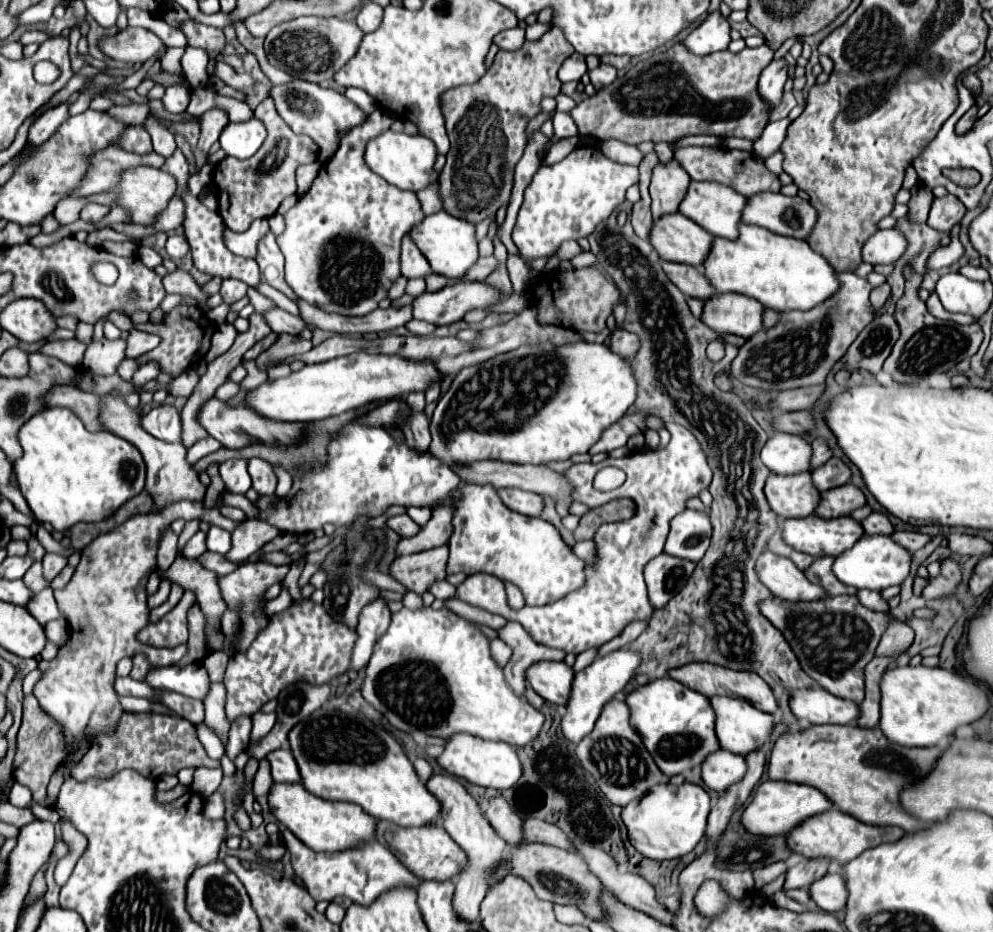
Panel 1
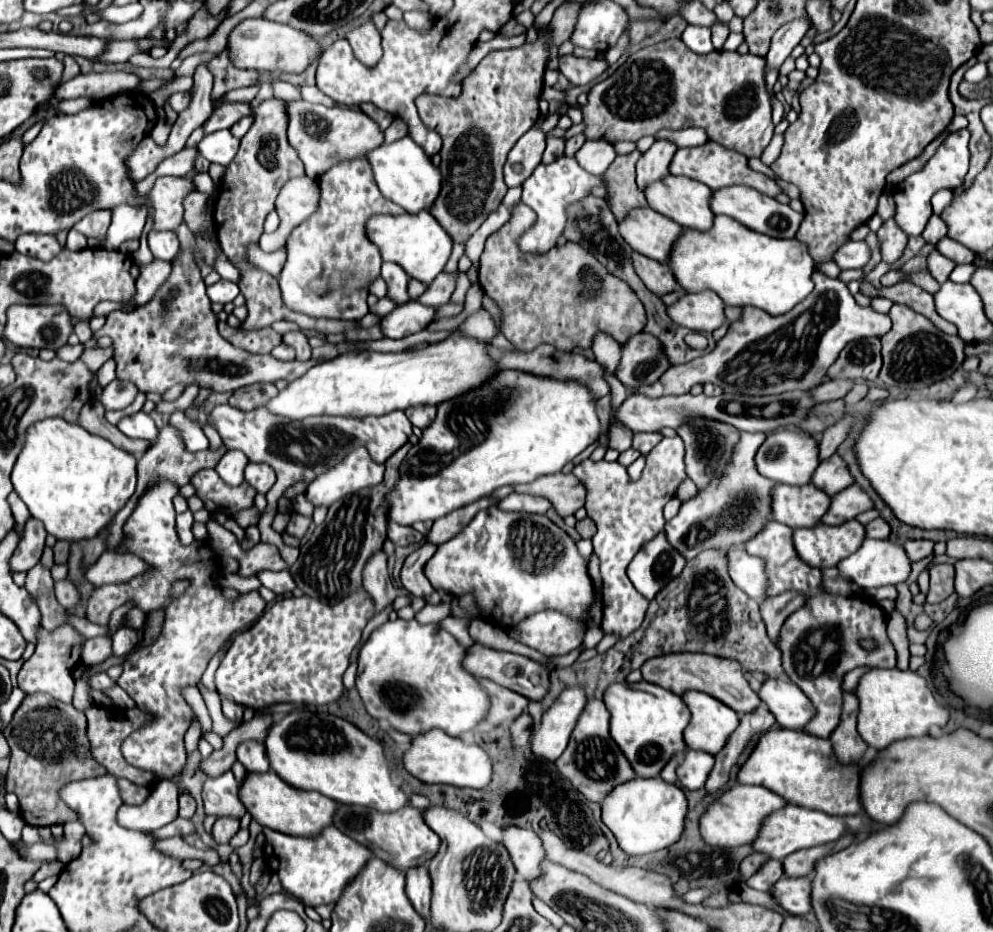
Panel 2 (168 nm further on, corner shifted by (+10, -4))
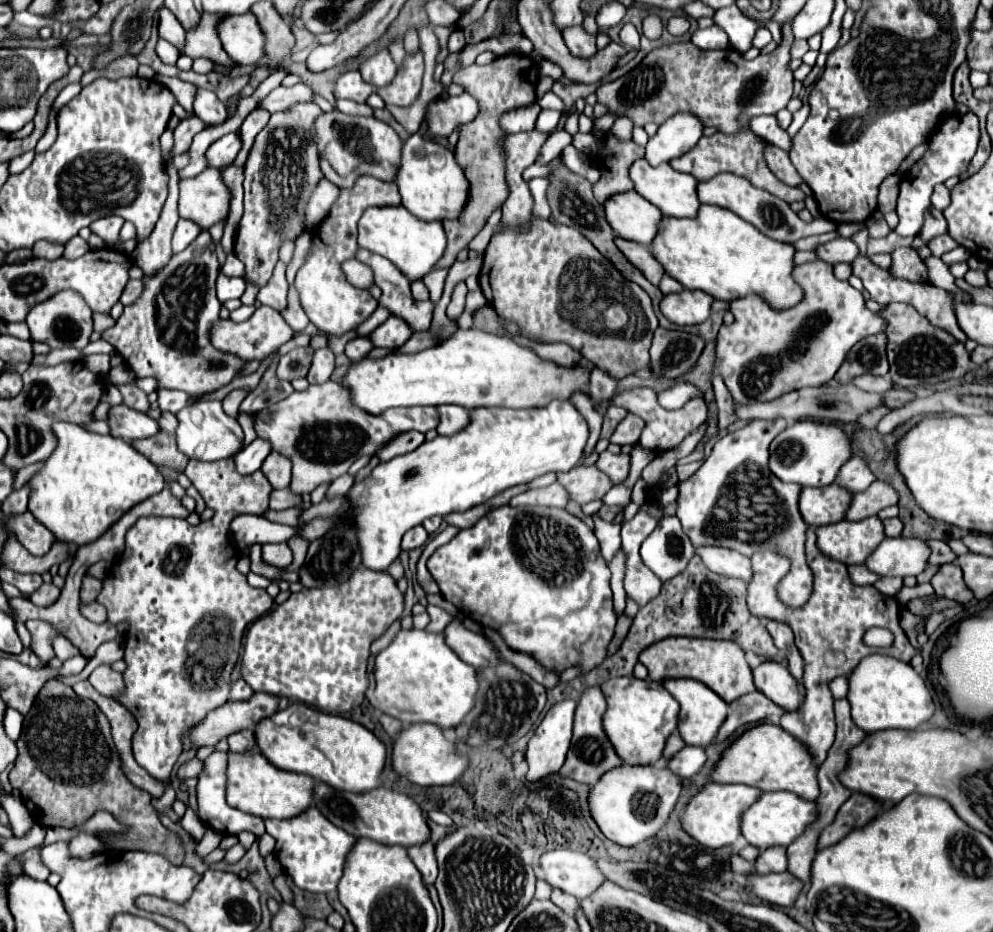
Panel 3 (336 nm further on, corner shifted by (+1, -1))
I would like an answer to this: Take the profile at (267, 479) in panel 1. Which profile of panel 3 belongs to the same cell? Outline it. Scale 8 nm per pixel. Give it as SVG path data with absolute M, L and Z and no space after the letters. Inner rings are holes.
M273 451L265 459L261 471L265 473L265 477L269 479L269 483L273 485L273 489L285 489L285 487L289 487L289 481L291 481L291 461L285 455Z

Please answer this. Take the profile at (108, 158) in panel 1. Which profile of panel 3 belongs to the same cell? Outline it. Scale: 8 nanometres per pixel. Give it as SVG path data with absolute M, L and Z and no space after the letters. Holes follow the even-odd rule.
M197 117L181 121L181 123L177 125L177 129L175 129L175 145L173 145L171 155L175 157L175 155L185 153L185 151L191 147L193 137L195 137L199 131L203 131L203 129L205 129L205 125L203 125L203 121L199 121Z

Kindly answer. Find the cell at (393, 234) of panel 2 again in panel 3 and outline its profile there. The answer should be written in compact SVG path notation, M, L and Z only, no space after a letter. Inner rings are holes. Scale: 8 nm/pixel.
M387 205L387 207L367 207L363 217L359 219L359 237L357 243L361 249L367 249L375 255L389 259L405 277L411 281L425 277L439 257L445 251L447 237L443 233L443 225L439 221L421 221L411 215L403 205Z

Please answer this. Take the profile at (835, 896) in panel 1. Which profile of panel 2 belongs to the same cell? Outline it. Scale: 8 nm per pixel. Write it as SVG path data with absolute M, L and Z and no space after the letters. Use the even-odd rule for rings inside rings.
M808 876L798 880L782 878L772 886L772 894L780 906L794 916L812 912L812 880Z

